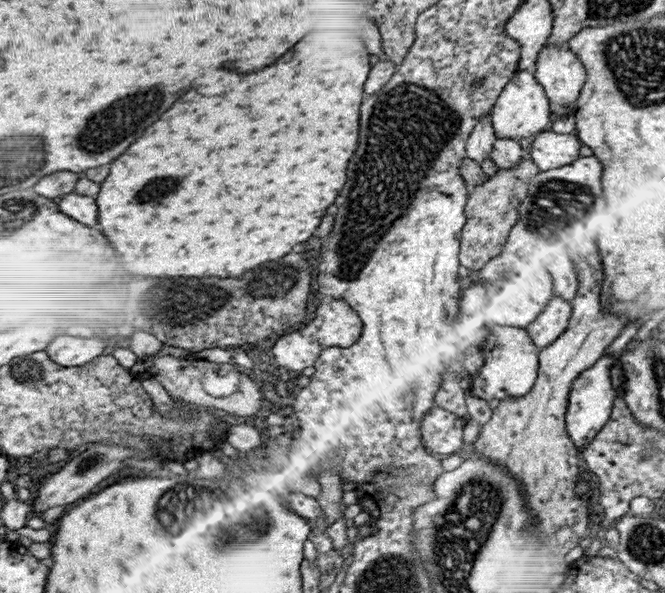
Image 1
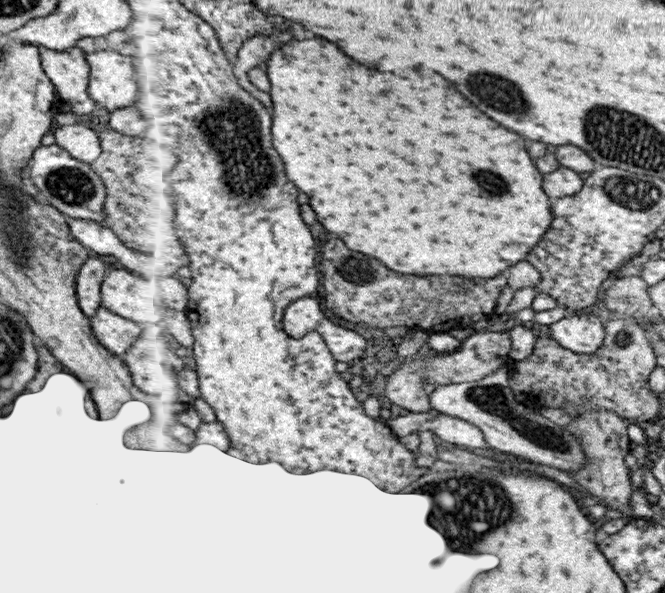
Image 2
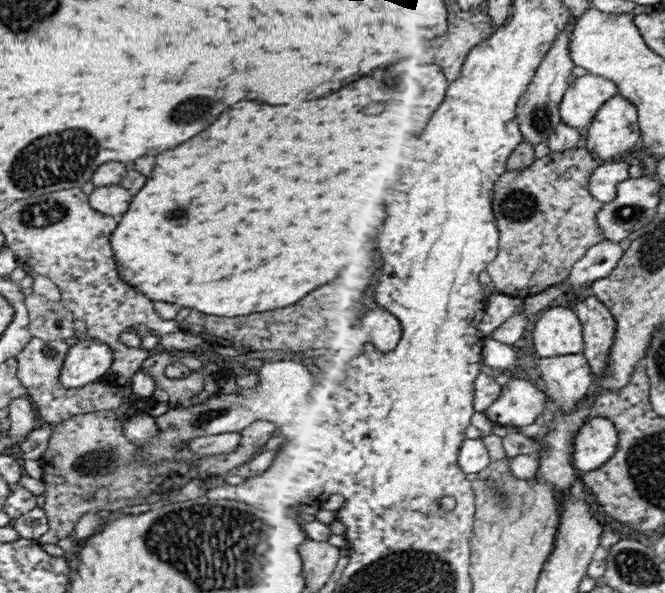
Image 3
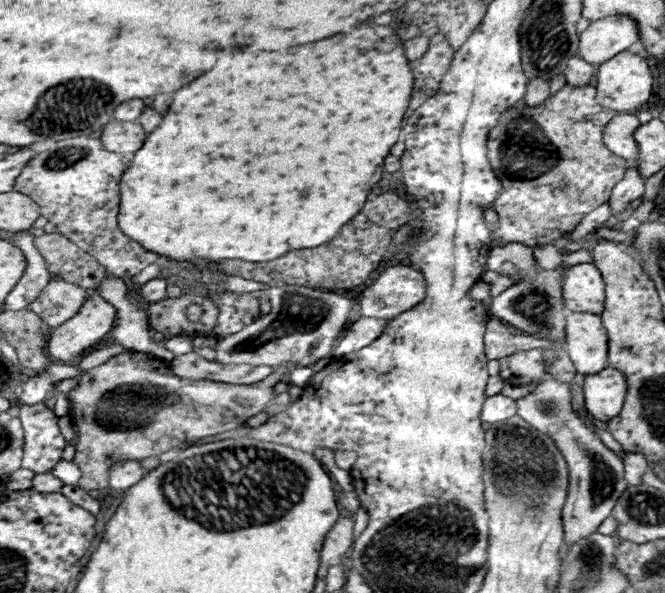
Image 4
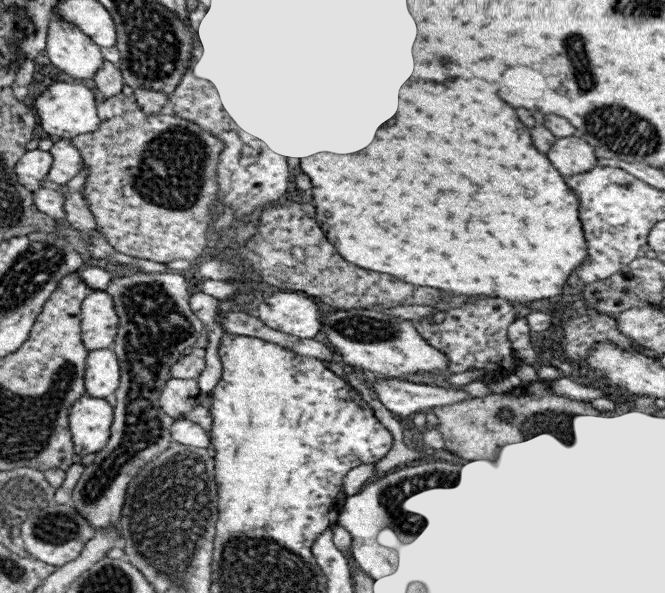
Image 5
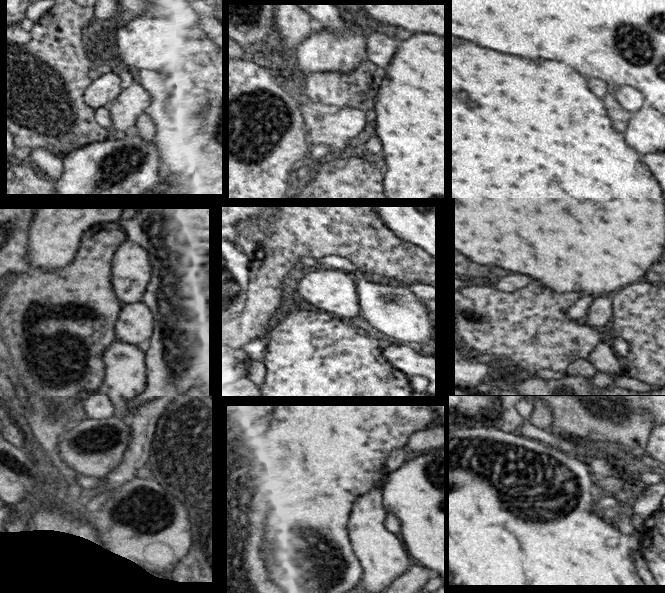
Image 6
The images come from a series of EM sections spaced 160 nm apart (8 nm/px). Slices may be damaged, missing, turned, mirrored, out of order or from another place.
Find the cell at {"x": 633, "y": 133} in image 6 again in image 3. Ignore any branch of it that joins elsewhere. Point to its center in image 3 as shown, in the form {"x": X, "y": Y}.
{"x": 111, "y": 200}

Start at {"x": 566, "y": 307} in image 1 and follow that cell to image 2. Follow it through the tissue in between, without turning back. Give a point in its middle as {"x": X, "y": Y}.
{"x": 117, "y": 336}

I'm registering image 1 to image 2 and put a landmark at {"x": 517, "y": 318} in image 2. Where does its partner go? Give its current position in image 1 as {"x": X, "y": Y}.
{"x": 127, "y": 336}

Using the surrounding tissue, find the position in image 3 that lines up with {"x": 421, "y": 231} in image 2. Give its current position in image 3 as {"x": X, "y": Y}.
{"x": 254, "y": 256}

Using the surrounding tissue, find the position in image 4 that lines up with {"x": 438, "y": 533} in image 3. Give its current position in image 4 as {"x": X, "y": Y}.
{"x": 458, "y": 487}

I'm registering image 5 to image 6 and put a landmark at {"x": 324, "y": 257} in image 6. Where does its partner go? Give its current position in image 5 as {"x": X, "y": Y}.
{"x": 273, "y": 285}

